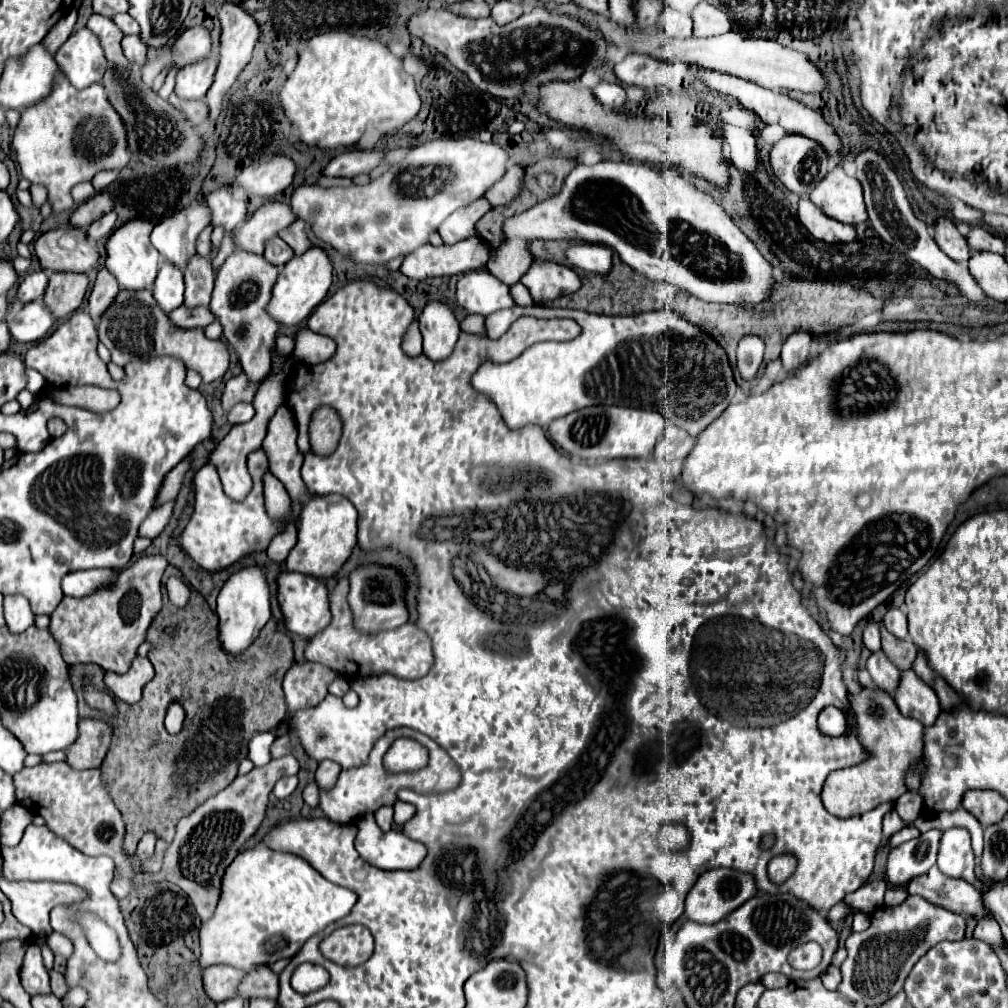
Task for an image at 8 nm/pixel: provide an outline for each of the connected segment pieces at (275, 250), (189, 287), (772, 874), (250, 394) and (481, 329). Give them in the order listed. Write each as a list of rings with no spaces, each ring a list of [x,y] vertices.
[[[274,236],[272,240],[268,240],[266,250],[264,250],[264,258],[266,258],[270,264],[282,268],[292,256],[294,256],[294,252],[288,248],[288,244],[286,244],[284,240],[280,240],[278,236]]]
[[[192,256],[184,270],[184,280],[186,280],[186,308],[198,308],[198,306],[208,306],[212,300],[212,290],[214,290],[214,270],[210,266],[208,258],[202,256]]]
[[[778,854],[768,862],[768,878],[774,884],[782,884],[796,870],[796,858],[792,854]]]
[[[244,372],[238,374],[238,376],[232,376],[232,378],[226,382],[226,388],[224,388],[224,394],[222,394],[222,408],[228,410],[232,404],[238,404],[238,402],[242,402],[242,400],[244,400],[244,402],[252,402],[252,398],[256,396],[256,392],[258,392],[258,388],[260,388],[262,382],[264,382],[264,380],[260,380],[260,382],[250,382]]]
[[[468,316],[462,320],[460,324],[462,332],[468,332],[468,334],[476,334],[476,336],[486,336],[486,326],[484,326],[484,318],[482,316]]]

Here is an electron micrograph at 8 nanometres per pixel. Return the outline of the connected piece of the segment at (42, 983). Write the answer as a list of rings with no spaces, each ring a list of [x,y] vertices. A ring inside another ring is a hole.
[[[30,944],[30,948],[26,950],[22,968],[20,968],[20,978],[22,978],[22,986],[30,996],[38,996],[38,994],[50,994],[50,984],[48,984],[48,972],[42,964],[42,956],[40,956],[40,948]]]

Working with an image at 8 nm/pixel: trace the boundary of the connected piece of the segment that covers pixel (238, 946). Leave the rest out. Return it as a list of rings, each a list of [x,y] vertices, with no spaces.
[[[258,844],[240,852],[224,874],[224,894],[220,896],[220,904],[212,920],[200,928],[200,964],[202,968],[212,964],[228,964],[250,972],[258,966],[270,966],[276,960],[292,958],[308,938],[322,932],[328,924],[348,916],[356,900],[358,896],[352,890],[332,884],[304,858]]]

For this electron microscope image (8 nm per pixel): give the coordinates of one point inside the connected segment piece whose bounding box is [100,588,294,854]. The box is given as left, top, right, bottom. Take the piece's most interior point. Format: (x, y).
(155, 778)

